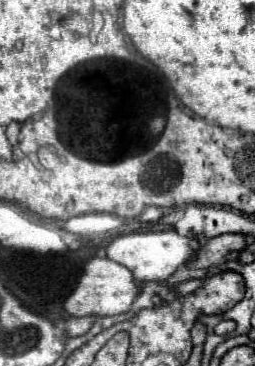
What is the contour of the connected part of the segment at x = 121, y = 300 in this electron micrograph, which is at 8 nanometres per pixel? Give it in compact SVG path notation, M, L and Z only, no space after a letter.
M93 257L89 261L85 261L77 287L63 301L63 309L67 311L67 315L73 315L73 317L119 315L119 313L125 313L131 309L131 303L137 297L137 293L139 293L139 283L133 279L133 275L129 275L129 269L121 267L119 263L113 263L107 257L103 257L103 259Z

